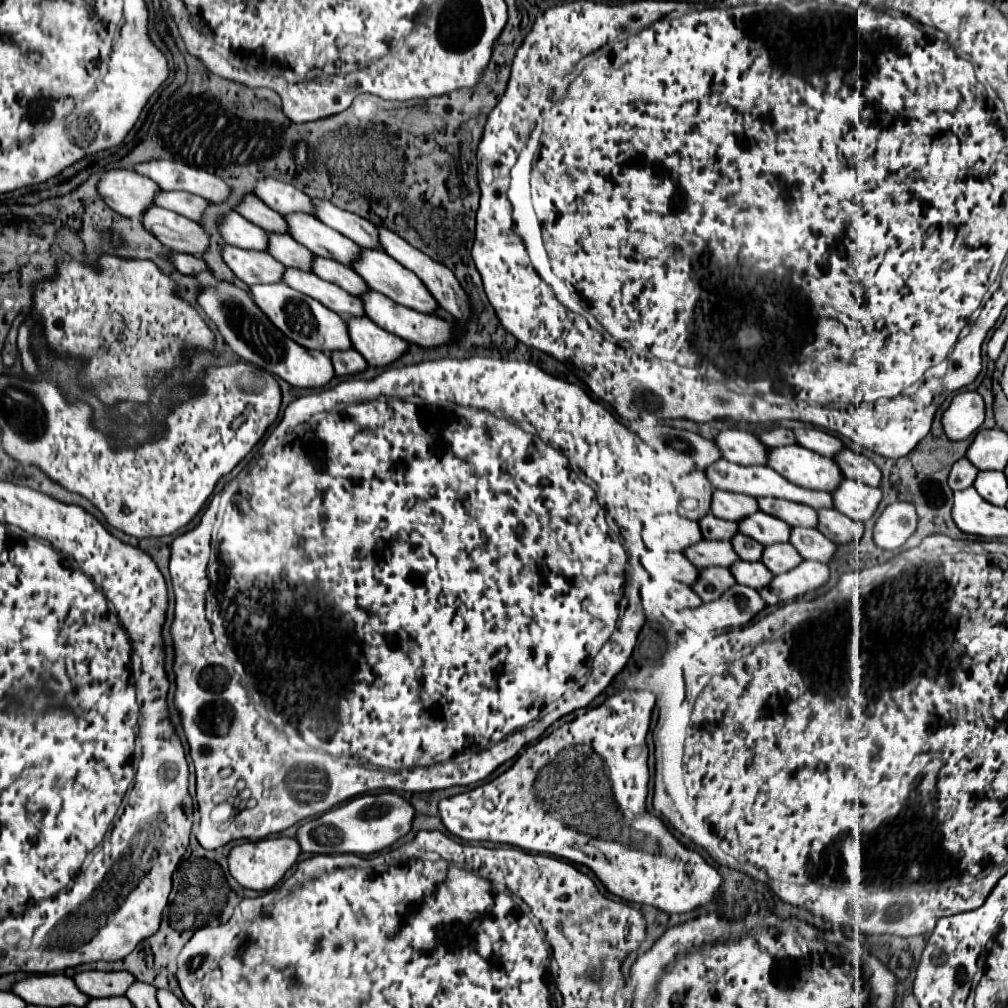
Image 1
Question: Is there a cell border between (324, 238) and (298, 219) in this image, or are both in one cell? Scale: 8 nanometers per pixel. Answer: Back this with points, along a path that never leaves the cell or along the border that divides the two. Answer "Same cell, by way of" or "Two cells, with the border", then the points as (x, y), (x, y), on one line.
Same cell, by way of (312, 226)

